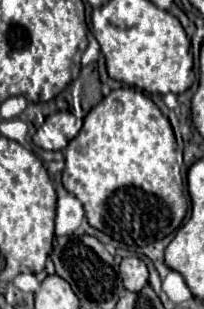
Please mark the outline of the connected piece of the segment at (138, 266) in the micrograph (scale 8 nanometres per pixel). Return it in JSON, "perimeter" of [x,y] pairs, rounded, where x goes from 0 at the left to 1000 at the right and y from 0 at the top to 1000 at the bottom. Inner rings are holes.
{"perimeter":[[[627,832],[588,851],[588,896],[627,942],[676,948],[725,916],[725,871],[716,871],[706,845],[686,845],[667,832]]]}

